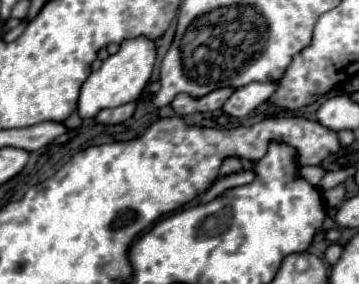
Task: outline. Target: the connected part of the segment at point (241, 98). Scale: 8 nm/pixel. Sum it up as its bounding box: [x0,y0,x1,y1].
[224,82,277,118]

